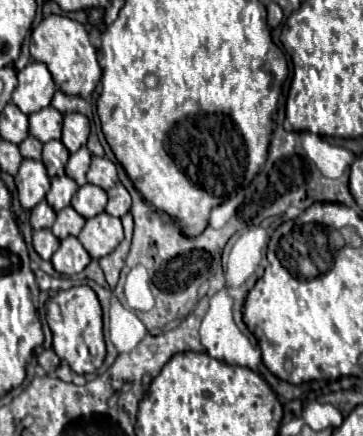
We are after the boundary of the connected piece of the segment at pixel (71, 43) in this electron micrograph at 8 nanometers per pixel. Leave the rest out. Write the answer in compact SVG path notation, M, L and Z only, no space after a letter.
M65 16L43 18L41 24L33 30L29 52L35 62L47 64L57 88L65 94L87 98L95 90L97 82L101 80L101 66L97 62L97 50L93 48L87 30L83 28L83 24L69 20Z

